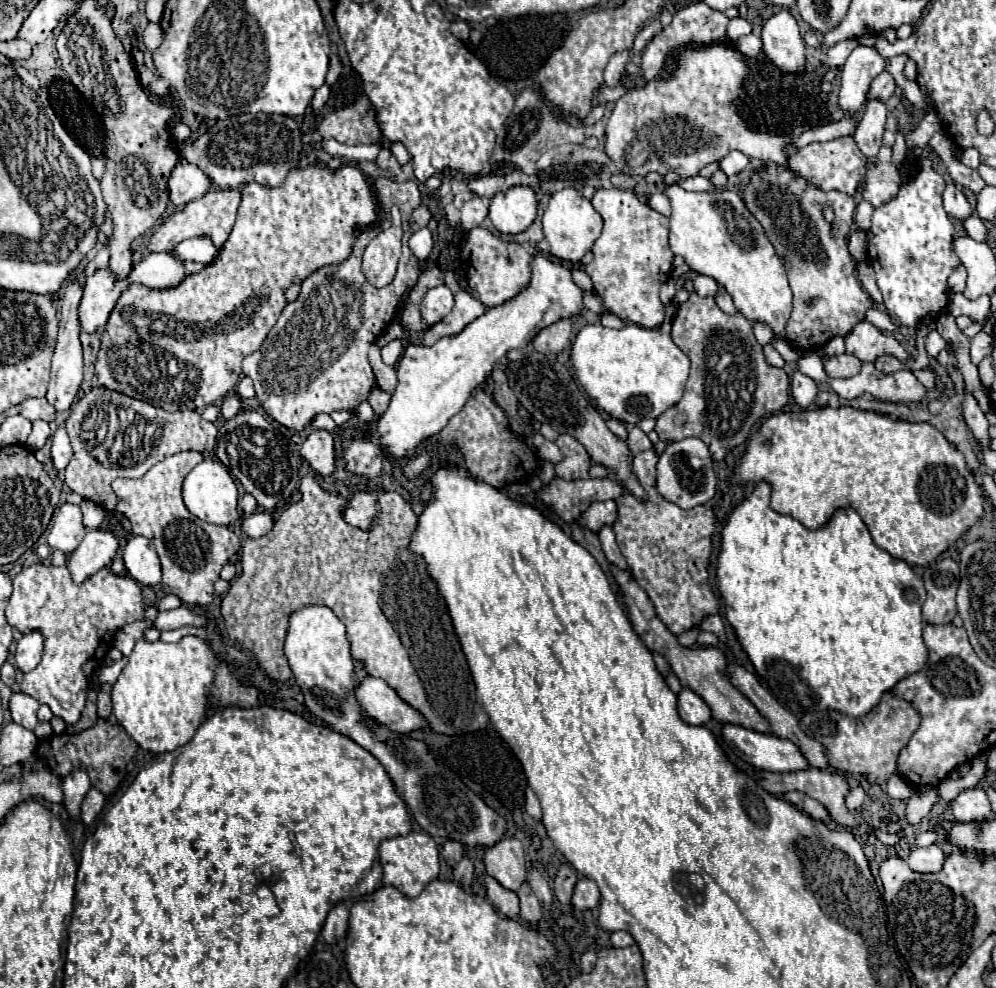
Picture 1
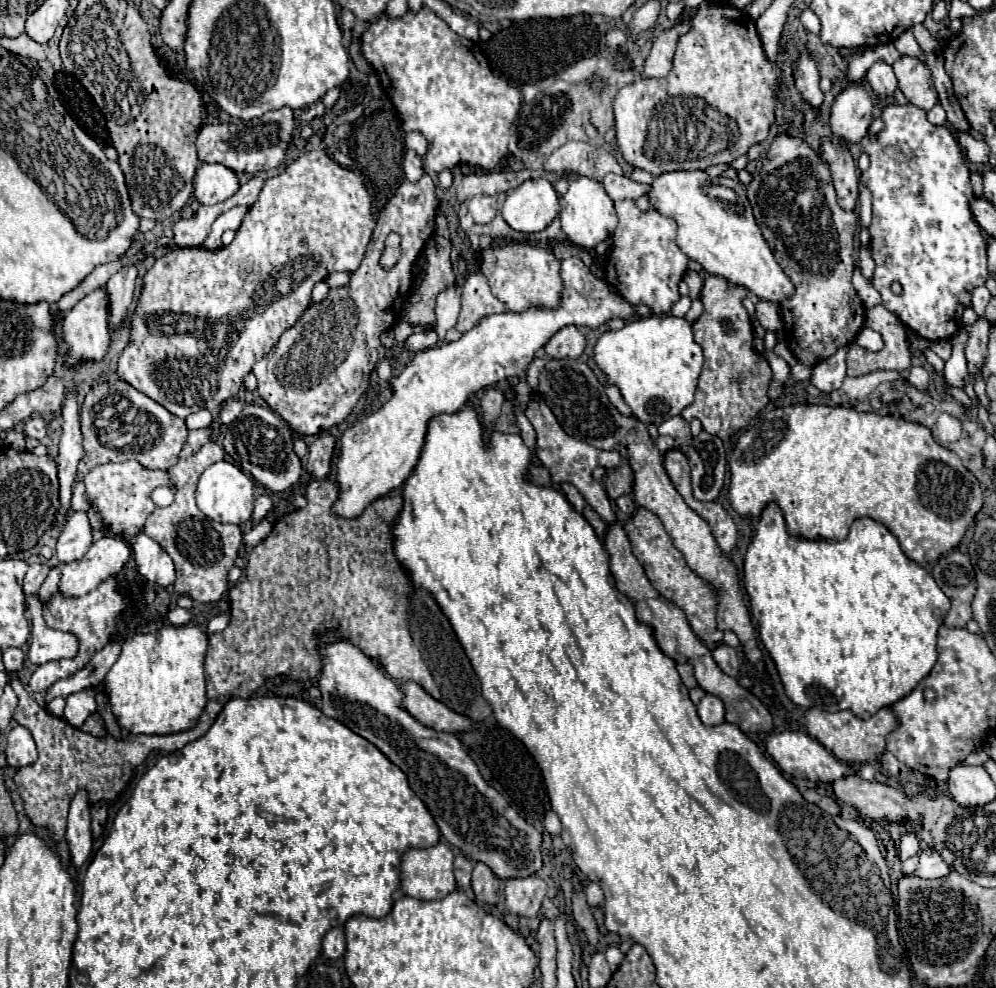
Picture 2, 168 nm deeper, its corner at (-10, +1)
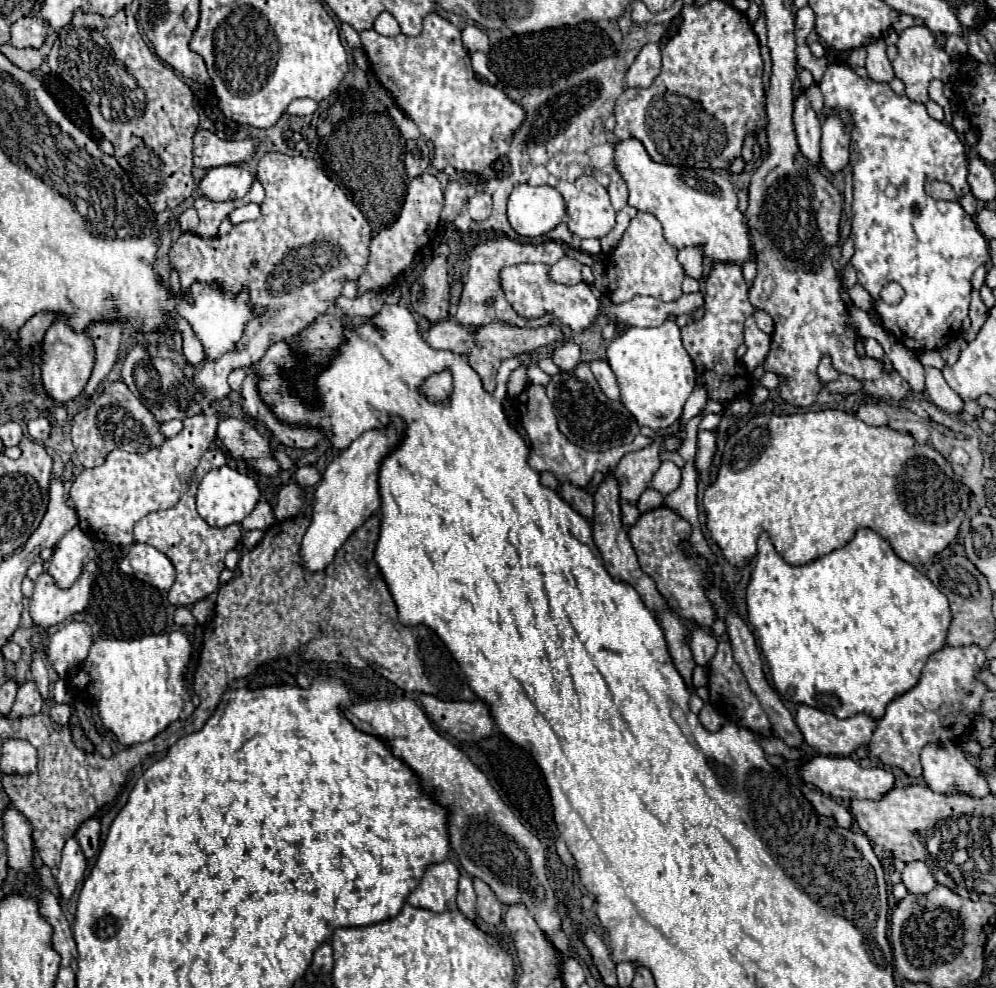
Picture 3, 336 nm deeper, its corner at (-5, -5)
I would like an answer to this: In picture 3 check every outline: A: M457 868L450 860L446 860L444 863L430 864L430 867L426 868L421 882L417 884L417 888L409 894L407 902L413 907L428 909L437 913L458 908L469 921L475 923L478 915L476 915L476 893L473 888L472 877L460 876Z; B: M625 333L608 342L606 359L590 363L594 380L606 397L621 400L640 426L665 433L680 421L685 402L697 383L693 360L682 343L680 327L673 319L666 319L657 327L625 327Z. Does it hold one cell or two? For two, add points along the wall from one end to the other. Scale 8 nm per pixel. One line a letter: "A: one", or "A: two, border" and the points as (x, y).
A: two, border (460, 876), (455, 898), (457, 907)
B: two, border (606, 359), (617, 381), (620, 399)

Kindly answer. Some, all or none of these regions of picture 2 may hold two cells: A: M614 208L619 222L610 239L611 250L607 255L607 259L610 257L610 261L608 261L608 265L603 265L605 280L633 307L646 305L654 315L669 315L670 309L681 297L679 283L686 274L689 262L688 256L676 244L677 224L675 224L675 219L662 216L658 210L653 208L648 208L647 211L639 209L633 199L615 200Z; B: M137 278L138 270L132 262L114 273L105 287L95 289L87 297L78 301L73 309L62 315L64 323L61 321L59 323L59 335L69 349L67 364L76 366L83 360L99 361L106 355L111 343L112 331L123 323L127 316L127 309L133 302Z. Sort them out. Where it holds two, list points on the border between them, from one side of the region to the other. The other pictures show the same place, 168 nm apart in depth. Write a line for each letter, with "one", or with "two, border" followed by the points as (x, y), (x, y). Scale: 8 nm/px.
A: one
B: two, border (106, 286), (106, 293), (109, 297), (107, 303), (109, 326), (112, 330)

